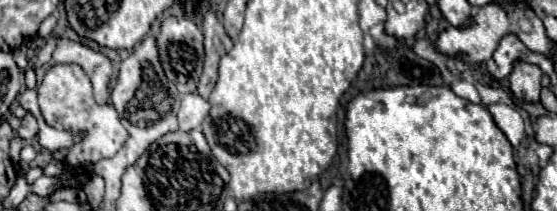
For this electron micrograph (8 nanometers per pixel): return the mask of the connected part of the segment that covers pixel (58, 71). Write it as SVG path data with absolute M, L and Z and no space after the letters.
M57 65L51 67L45 77L43 83L37 87L39 91L39 109L45 117L45 123L61 129L61 131L75 131L79 135L83 135L77 143L73 143L67 151L65 151L65 171L59 175L61 181L69 181L75 175L81 175L85 169L89 169L89 165L113 157L129 139L127 129L121 125L121 119L115 111L113 105L97 105L93 99L92 85L89 78L85 75L85 71L81 71L81 67L77 65Z

